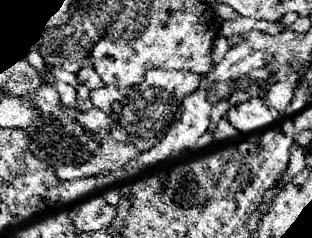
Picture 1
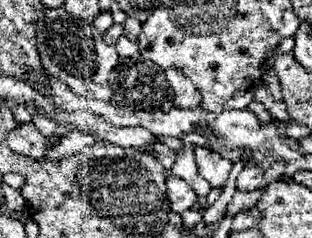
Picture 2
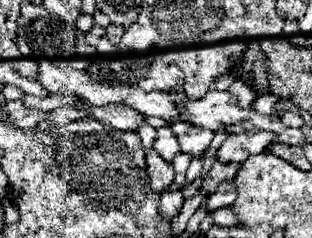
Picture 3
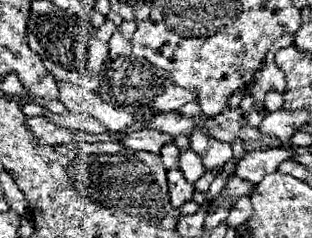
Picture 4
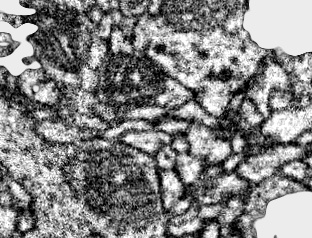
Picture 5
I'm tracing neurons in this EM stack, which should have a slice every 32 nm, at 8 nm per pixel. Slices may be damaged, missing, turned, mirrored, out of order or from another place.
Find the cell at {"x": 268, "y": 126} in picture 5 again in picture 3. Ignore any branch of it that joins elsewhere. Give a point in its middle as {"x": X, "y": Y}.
{"x": 265, "y": 105}

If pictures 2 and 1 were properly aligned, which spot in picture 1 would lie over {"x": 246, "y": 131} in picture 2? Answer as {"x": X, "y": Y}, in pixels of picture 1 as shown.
{"x": 243, "y": 62}

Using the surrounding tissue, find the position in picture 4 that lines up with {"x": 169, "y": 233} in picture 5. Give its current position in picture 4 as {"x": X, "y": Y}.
{"x": 177, "y": 233}

